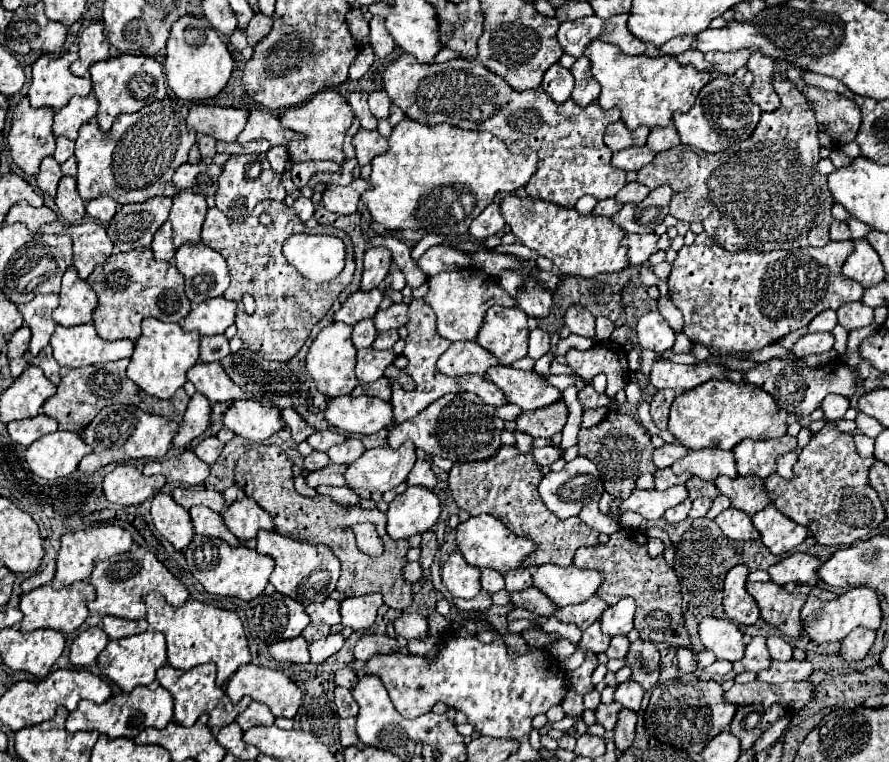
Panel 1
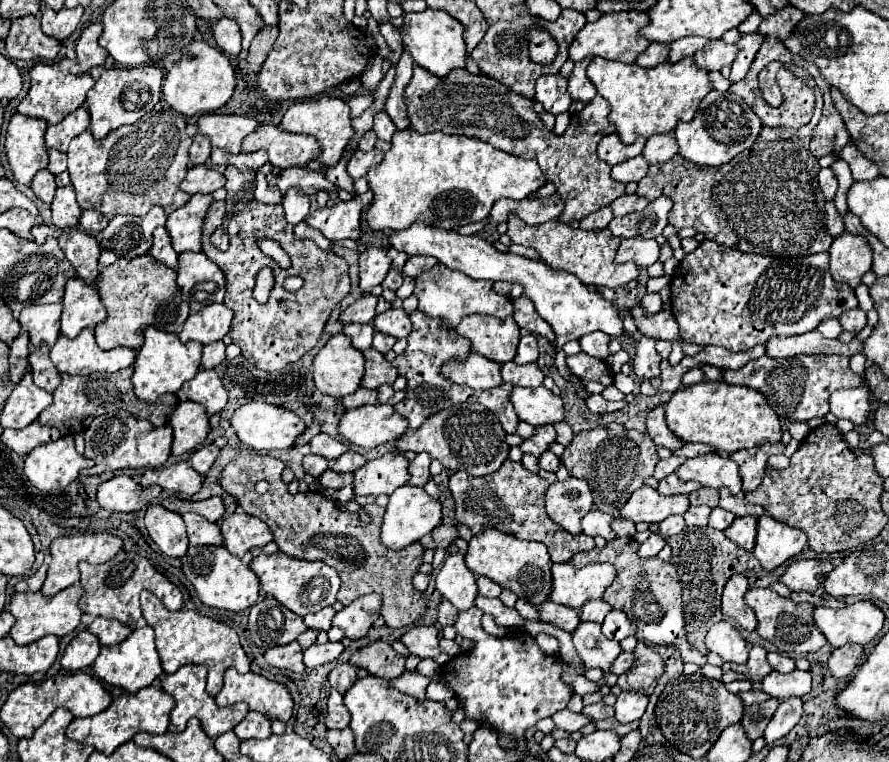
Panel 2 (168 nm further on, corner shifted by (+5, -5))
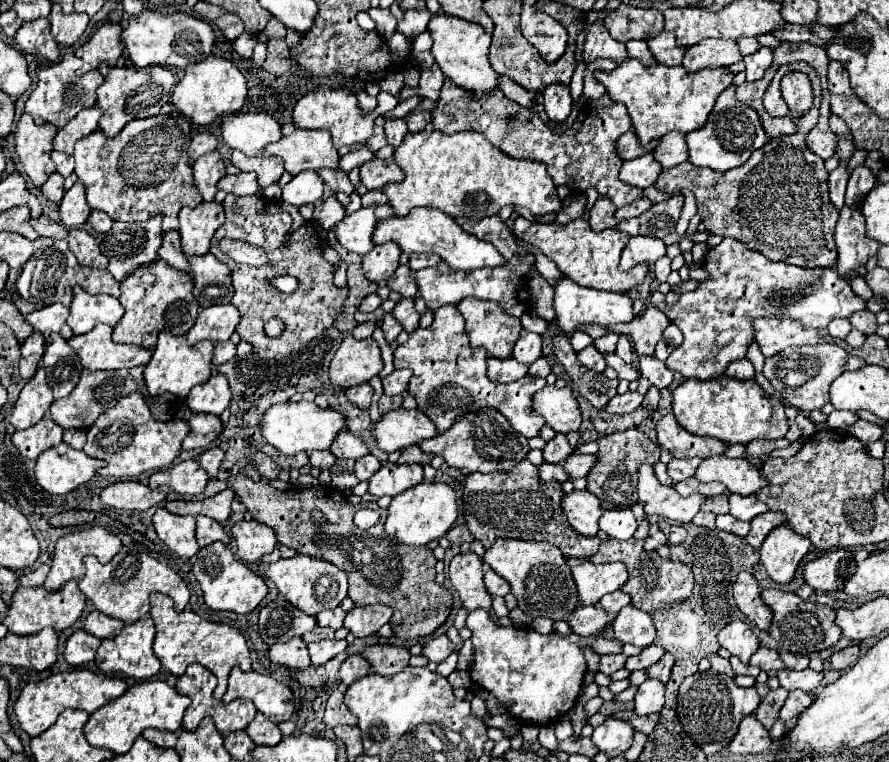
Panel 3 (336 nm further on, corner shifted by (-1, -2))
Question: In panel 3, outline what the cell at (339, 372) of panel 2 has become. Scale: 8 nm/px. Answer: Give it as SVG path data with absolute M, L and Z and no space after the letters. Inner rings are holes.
M346 337L330 361L330 381L342 389L356 387L370 381L382 369L382 355L378 343L370 339L356 341Z

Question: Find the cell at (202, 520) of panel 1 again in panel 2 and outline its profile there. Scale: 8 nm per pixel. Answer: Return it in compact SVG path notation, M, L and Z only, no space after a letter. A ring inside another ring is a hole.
M184 514L182 518L188 526L188 538L192 546L224 546L218 524L208 522L200 514Z

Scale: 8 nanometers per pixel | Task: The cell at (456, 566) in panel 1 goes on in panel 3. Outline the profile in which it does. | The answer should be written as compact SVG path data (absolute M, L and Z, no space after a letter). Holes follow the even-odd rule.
M458 553L448 567L448 577L452 587L458 591L462 605L468 611L474 609L490 609L492 597L488 595L484 581L482 581L482 559L476 553Z

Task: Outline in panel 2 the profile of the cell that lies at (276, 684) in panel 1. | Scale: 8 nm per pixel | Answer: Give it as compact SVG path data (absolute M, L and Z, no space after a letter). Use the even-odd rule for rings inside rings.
M228 668L224 674L224 686L216 696L216 704L232 706L236 702L246 702L250 710L270 716L270 720L282 722L290 720L294 708L286 686L254 672L238 674L234 668Z

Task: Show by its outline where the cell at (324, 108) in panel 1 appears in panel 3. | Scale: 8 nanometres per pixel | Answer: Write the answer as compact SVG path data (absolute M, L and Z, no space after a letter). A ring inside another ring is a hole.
M316 89L306 93L292 111L294 125L300 129L326 129L332 135L332 143L336 149L348 147L352 143L364 143L372 135L372 123L378 117L376 113L364 115L358 107L358 101L346 89Z

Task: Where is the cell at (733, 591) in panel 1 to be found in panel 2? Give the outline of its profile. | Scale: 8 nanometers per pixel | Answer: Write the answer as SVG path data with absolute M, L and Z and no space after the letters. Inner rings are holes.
M734 574L722 594L722 612L730 616L740 628L756 630L756 616L754 610L744 602L744 594L748 592L748 578L742 574Z

